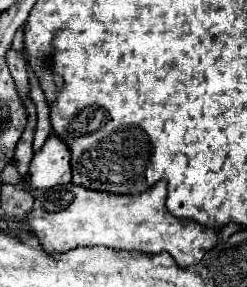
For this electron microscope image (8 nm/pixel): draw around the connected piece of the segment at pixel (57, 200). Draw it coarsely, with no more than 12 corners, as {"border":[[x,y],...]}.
{"border":[[74,184],[32,192],[46,252],[106,246],[198,262],[218,228],[138,196]]}

